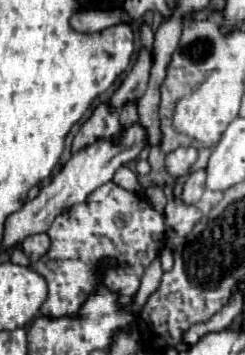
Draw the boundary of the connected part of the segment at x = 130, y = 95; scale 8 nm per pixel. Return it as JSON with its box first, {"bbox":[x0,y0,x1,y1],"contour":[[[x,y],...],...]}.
{"bbox":[110,50,152,108],"contour":[[[142,50],[140,56],[138,56],[138,62],[130,70],[130,74],[124,78],[122,86],[110,98],[110,106],[112,108],[122,108],[124,104],[138,102],[138,98],[142,98],[142,94],[148,88],[150,68],[152,68],[152,56],[150,56],[150,52]]]}

